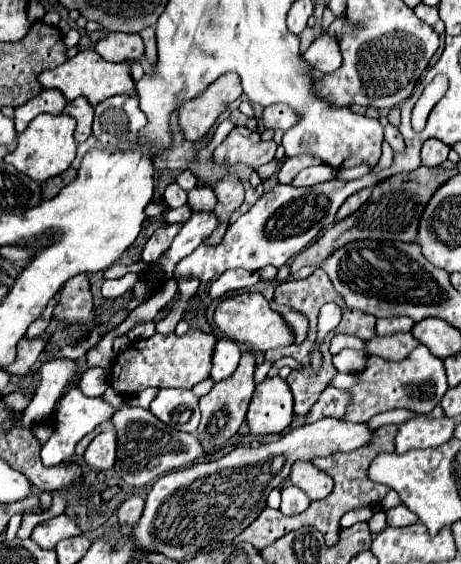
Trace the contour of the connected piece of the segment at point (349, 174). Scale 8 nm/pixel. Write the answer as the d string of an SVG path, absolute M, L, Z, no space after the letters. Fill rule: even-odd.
M360 165L351 169L339 169L337 171L337 178L343 181L354 180L368 173L371 168L368 165Z

